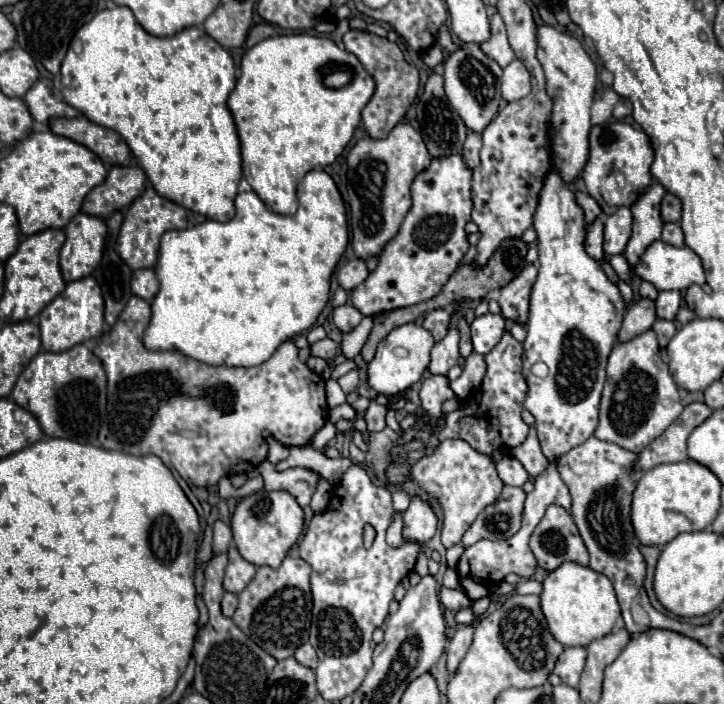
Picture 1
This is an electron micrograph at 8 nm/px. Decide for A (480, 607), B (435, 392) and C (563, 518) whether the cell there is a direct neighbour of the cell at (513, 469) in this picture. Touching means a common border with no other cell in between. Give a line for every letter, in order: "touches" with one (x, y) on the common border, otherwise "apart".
A: apart
B: apart
C: apart

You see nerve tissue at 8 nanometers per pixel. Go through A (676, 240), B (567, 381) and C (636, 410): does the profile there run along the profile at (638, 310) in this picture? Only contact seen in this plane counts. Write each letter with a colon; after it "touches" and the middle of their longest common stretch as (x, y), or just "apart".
A: apart
B: touches (620, 325)
C: touches (634, 336)

